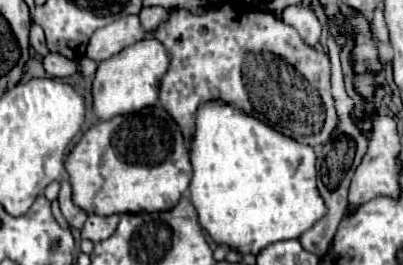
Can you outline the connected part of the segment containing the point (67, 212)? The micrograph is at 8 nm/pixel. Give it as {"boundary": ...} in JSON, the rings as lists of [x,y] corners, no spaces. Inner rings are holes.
{"boundary":[[[60,178],[60,192],[58,192],[58,204],[60,204],[60,210],[64,214],[64,218],[68,220],[68,224],[72,228],[82,228],[82,224],[86,222],[86,212],[80,210],[78,206],[74,206],[72,202],[72,196],[70,196],[70,182],[68,178]]]}

